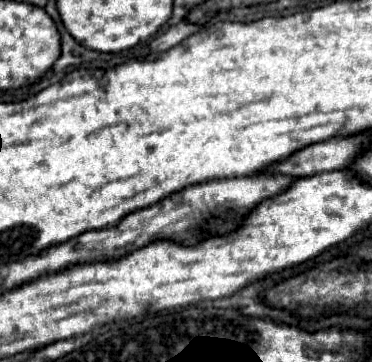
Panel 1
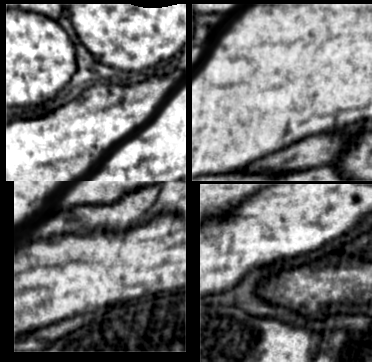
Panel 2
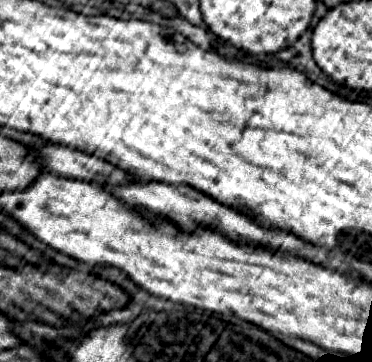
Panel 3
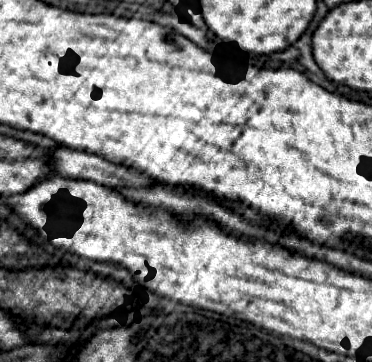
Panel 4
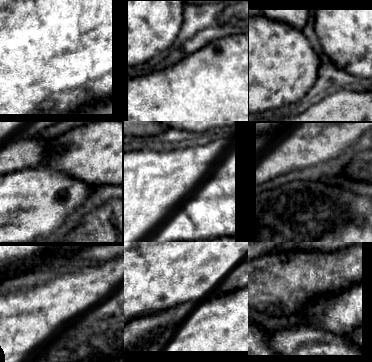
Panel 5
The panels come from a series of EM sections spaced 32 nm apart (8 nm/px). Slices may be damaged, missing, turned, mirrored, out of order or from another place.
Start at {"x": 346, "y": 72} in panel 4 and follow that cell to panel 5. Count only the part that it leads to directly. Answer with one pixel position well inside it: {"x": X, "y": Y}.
{"x": 260, "y": 64}

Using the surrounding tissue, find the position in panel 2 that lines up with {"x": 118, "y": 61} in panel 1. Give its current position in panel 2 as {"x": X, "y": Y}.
{"x": 137, "y": 79}

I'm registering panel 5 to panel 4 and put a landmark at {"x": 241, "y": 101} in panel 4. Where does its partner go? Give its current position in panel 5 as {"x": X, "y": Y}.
{"x": 147, "y": 116}

